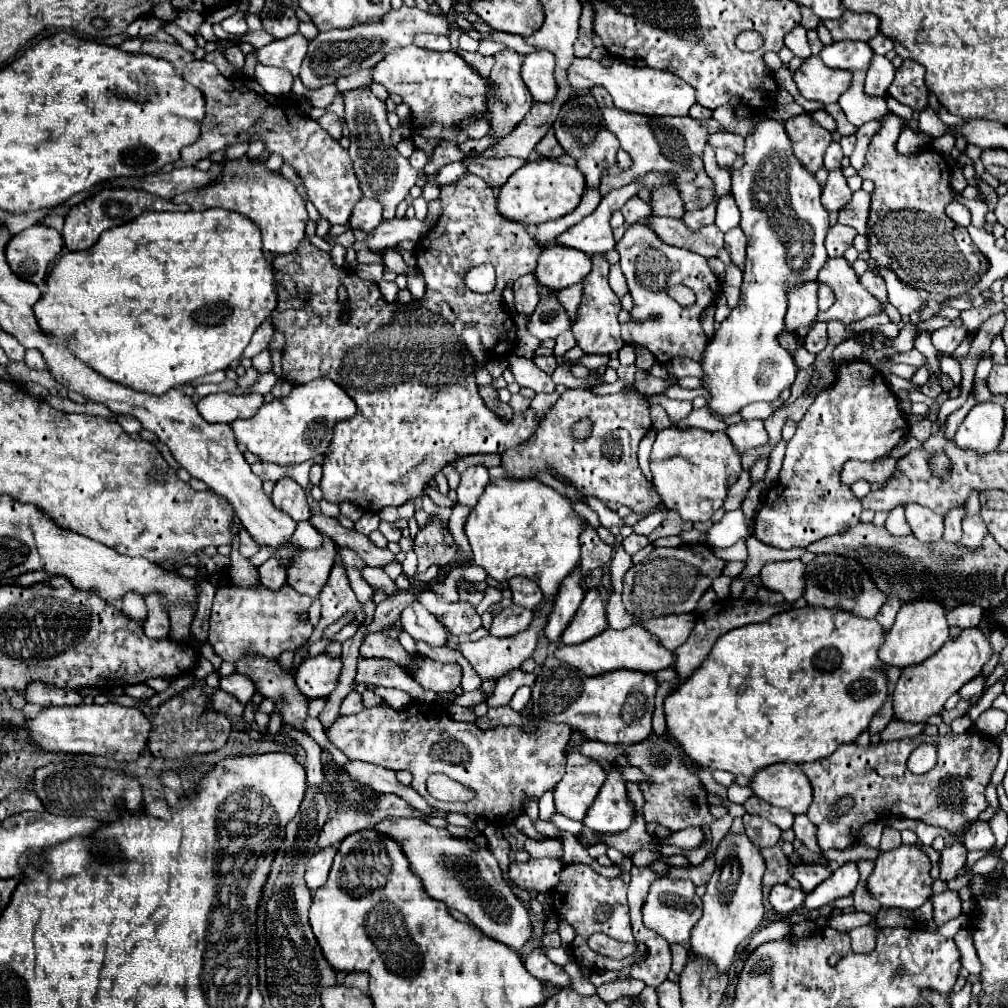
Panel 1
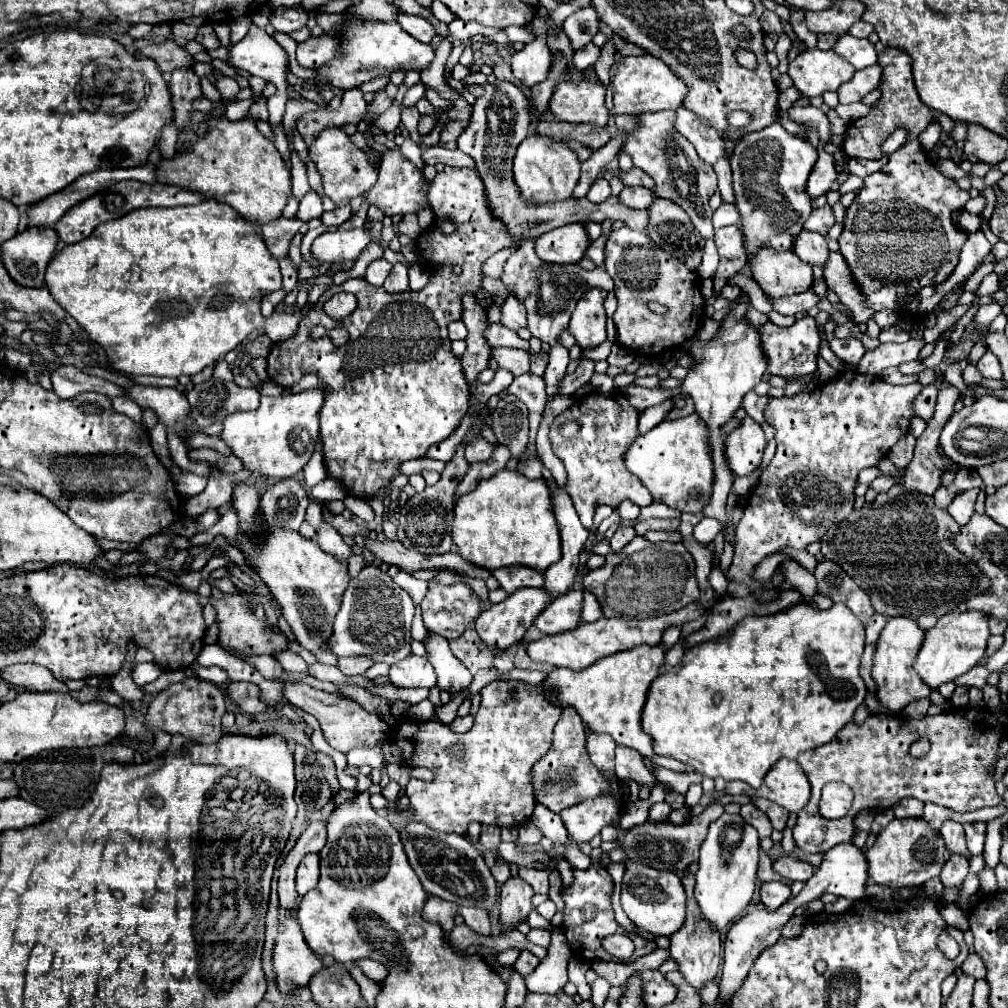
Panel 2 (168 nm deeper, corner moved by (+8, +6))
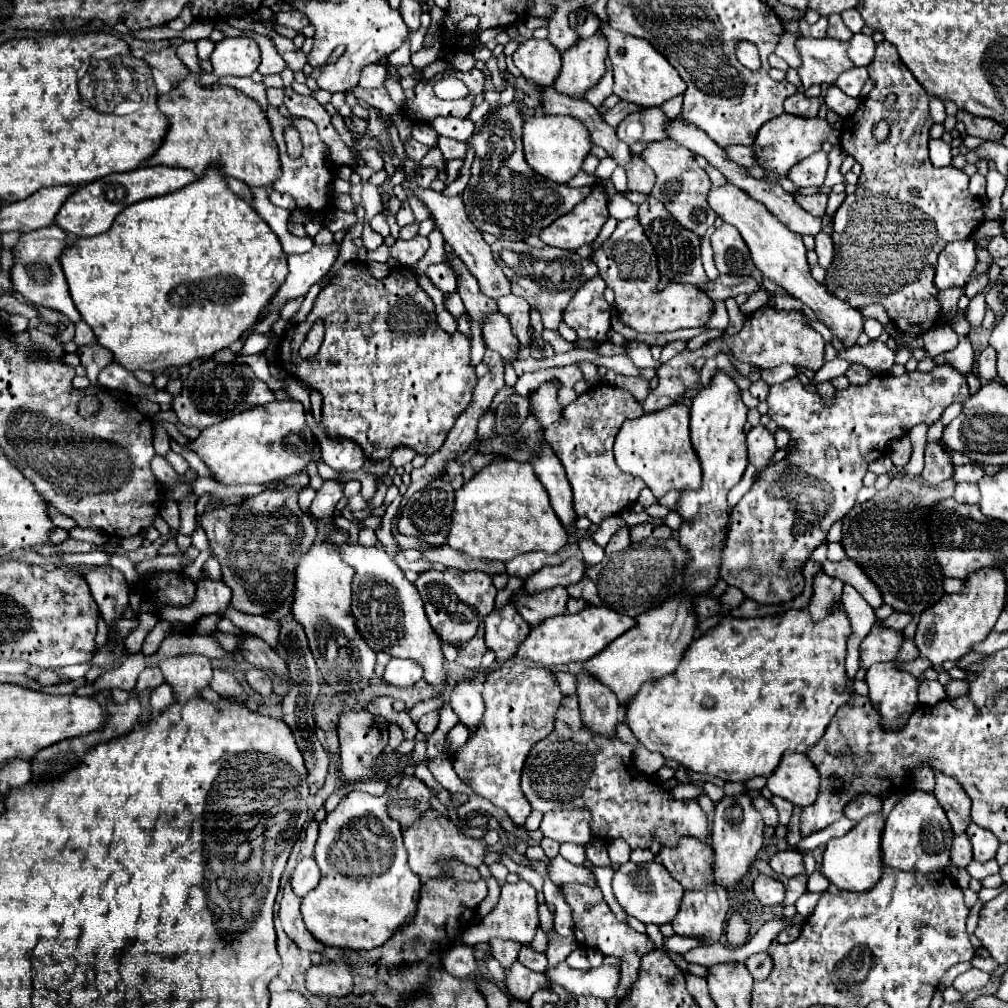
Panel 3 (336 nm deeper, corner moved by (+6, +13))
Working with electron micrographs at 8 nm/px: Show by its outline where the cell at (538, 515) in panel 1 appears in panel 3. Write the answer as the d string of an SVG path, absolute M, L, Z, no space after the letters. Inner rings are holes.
M512 459L494 461L466 481L456 491L452 527L448 545L474 559L508 561L520 553L544 551L556 553L568 541L568 533L560 527L560 519L550 507L548 493L536 479L530 463Z

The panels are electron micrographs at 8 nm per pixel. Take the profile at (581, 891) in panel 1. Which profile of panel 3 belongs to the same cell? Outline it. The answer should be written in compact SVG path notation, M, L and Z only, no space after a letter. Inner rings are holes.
M570 883L570 885L562 887L562 893L564 893L566 903L572 909L576 941L580 941L586 947L594 945L594 949L602 951L604 955L612 955L612 957L620 959L620 971L622 973L620 973L620 983L616 987L616 997L622 999L632 989L632 985L638 981L642 957L656 949L652 939L648 935L642 935L642 933L634 931L628 923L618 921L616 915L606 905L606 901L602 897L602 891L598 887L590 887L590 885L582 885L582 883Z

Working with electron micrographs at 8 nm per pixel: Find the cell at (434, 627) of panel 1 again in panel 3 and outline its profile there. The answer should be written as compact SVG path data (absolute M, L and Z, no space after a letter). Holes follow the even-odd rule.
M460 679L452 687L452 691L448 691L448 703L452 705L460 721L468 725L468 729L480 723L484 713L484 701L472 679Z

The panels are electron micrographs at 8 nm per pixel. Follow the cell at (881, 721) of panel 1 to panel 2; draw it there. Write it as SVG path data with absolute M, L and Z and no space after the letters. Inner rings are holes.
M866 644L866 650L864 650L862 660L860 660L860 676L862 676L862 680L864 680L864 684L868 686L870 692L876 692L876 684L874 684L874 680L872 680L872 676L870 676L870 672L872 672L874 648L876 648L876 644Z

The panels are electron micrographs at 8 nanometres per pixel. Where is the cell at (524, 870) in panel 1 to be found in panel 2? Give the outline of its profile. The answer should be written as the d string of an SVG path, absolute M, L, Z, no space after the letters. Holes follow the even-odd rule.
M510 878L500 888L500 926L502 932L518 928L532 912L534 890L522 878Z

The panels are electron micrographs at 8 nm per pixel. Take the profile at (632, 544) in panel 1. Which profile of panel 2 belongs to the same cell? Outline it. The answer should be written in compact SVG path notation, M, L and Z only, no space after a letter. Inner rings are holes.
M620 526L616 532L614 532L614 536L610 538L610 548L612 548L612 552L618 552L618 550L622 550L632 538L636 536L636 532L634 532L634 528L626 528L626 526Z

